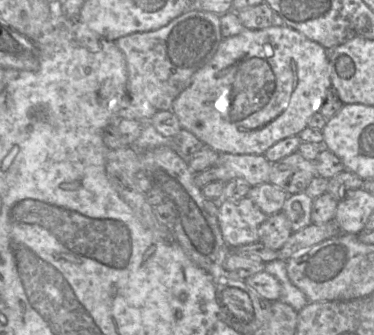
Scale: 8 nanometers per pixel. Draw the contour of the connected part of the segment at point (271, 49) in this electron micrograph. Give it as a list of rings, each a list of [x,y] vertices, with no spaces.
[[[271,26],[264,29],[251,30],[244,28],[235,36],[223,38],[212,58],[193,76],[190,85],[174,100],[171,111],[177,116],[182,129],[194,134],[204,143],[219,153],[232,154],[264,154],[271,146],[282,139],[298,135],[308,126],[309,119],[326,102],[325,94],[332,87],[330,78],[330,63],[328,50],[315,41],[308,39],[304,34],[291,27]]]

